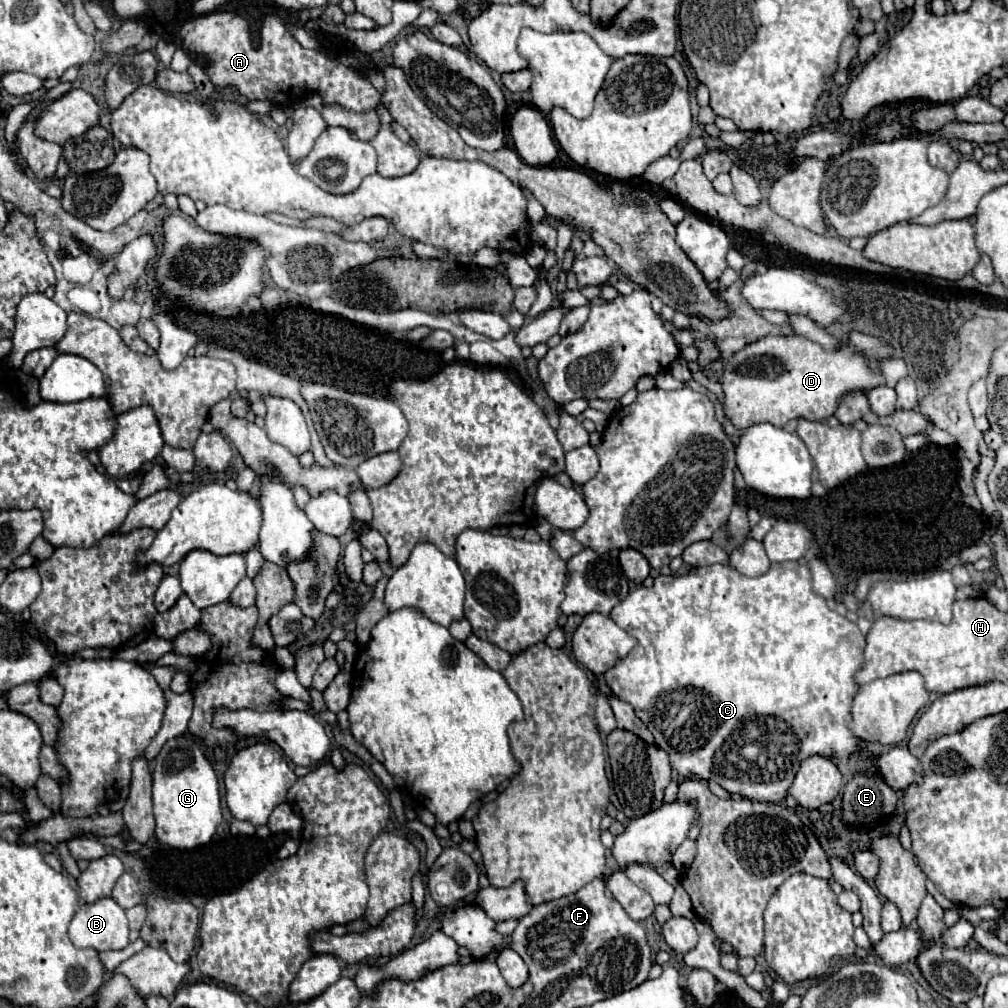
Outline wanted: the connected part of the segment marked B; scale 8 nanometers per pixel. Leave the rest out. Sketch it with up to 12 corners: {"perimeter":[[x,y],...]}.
{"perimeter":[[112,897],[82,905],[70,923],[76,947],[128,945],[124,909]]}

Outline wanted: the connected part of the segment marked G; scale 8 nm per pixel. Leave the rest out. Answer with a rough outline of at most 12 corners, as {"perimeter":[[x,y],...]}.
{"perimeter":[[190,735],[152,779],[156,839],[206,845],[222,821],[216,773]]}

